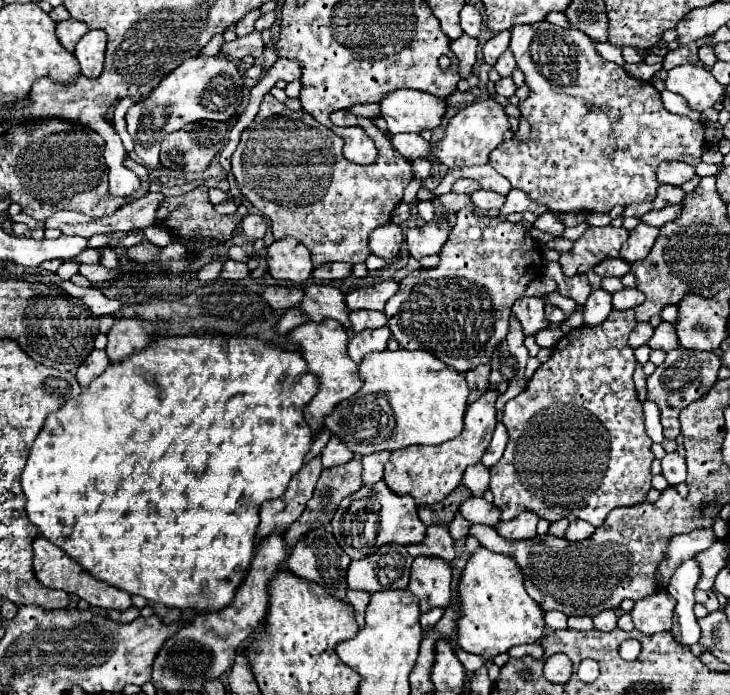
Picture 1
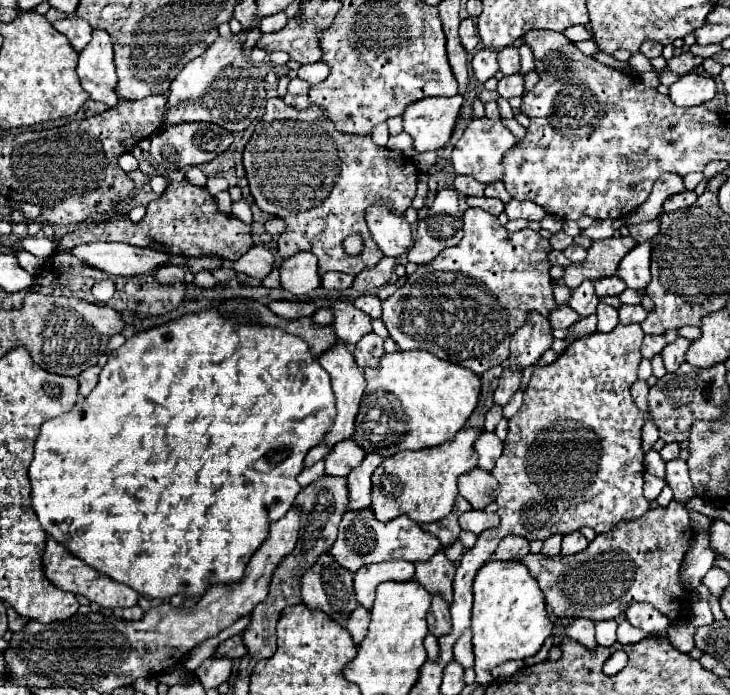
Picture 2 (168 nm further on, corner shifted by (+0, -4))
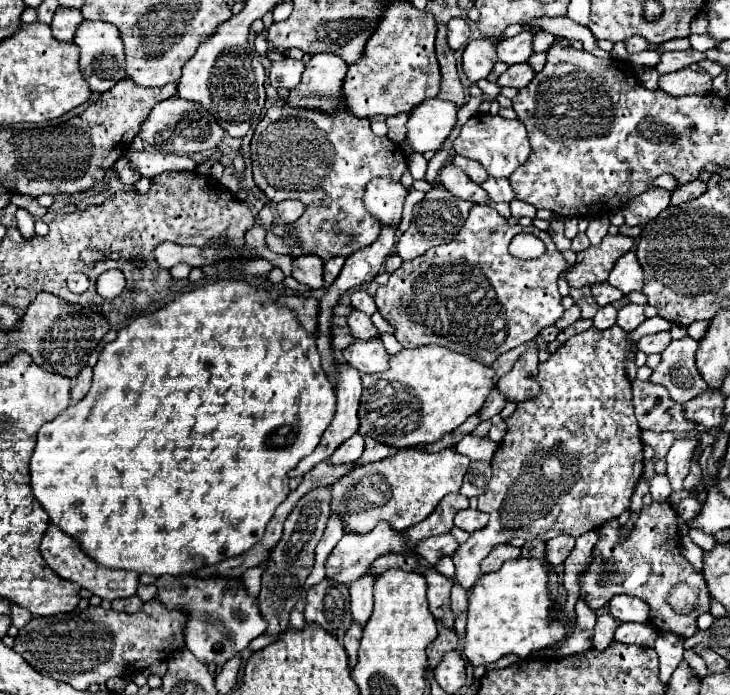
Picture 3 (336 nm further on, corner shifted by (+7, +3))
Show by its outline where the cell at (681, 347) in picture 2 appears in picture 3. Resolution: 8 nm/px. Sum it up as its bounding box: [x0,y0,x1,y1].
[650,335,708,403]

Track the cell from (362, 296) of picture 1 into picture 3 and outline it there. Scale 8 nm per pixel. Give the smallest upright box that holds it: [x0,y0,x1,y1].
[352,289,376,315]

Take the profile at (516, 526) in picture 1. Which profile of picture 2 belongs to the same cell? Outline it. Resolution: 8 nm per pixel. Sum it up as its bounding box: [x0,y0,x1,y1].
[493,538,529,560]

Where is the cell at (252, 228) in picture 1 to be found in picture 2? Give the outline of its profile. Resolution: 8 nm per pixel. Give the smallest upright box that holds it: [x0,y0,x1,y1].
[265,218,287,236]

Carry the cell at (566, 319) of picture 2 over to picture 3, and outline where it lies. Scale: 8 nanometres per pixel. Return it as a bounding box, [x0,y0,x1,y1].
[556,305,580,329]

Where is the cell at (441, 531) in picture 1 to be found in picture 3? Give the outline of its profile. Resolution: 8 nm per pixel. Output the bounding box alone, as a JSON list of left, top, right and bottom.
[424,567,454,627]

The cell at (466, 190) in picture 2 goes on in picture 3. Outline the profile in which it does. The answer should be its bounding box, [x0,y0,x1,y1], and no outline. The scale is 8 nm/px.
[454,155,488,183]

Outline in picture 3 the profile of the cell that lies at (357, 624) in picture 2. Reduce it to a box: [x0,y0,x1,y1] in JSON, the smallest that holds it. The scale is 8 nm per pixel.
[342,621,362,667]

